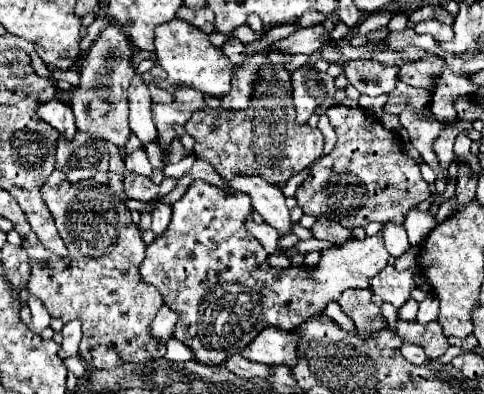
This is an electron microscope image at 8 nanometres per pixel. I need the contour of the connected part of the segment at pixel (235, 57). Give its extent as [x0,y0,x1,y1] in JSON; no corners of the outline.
[222,38,246,64]

